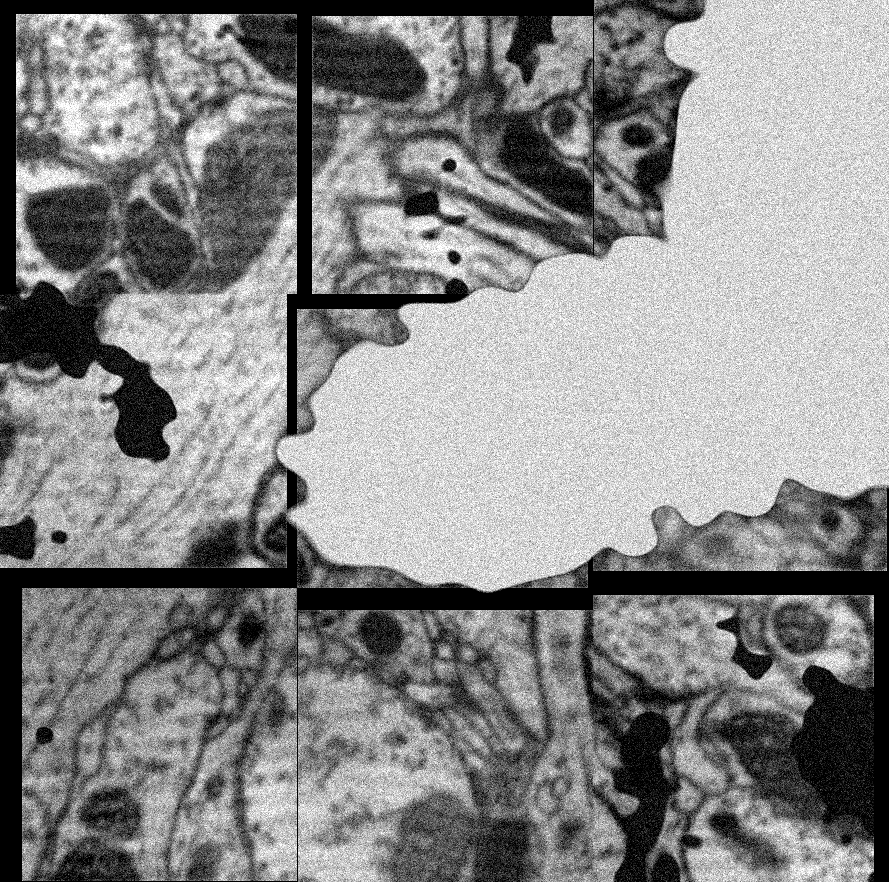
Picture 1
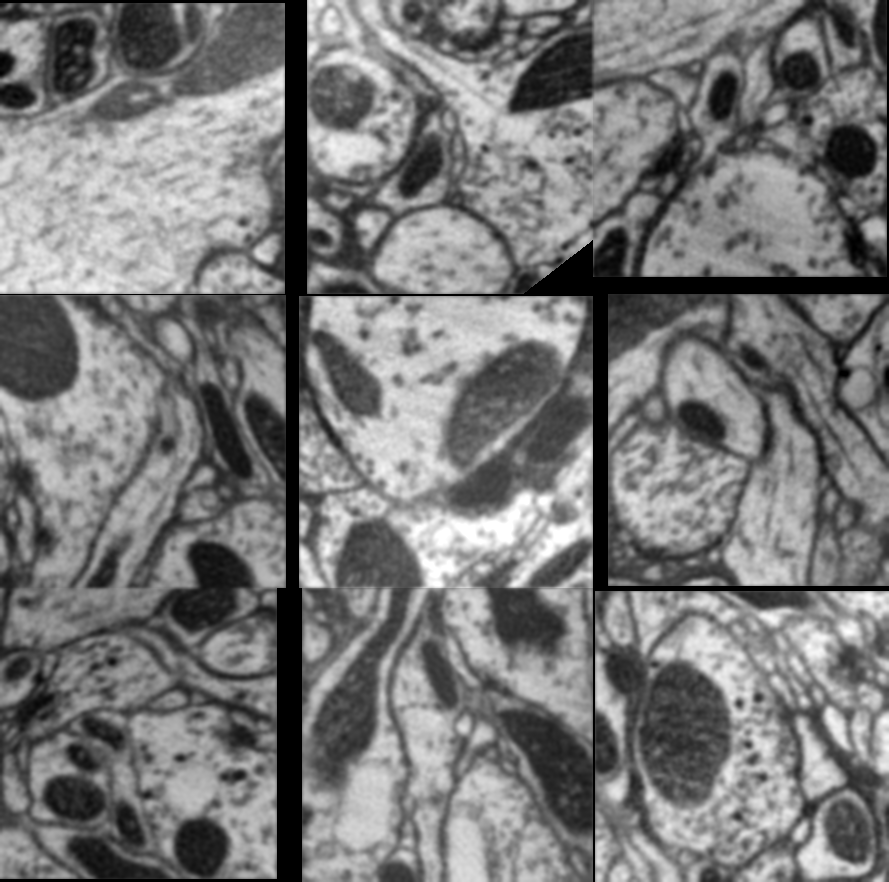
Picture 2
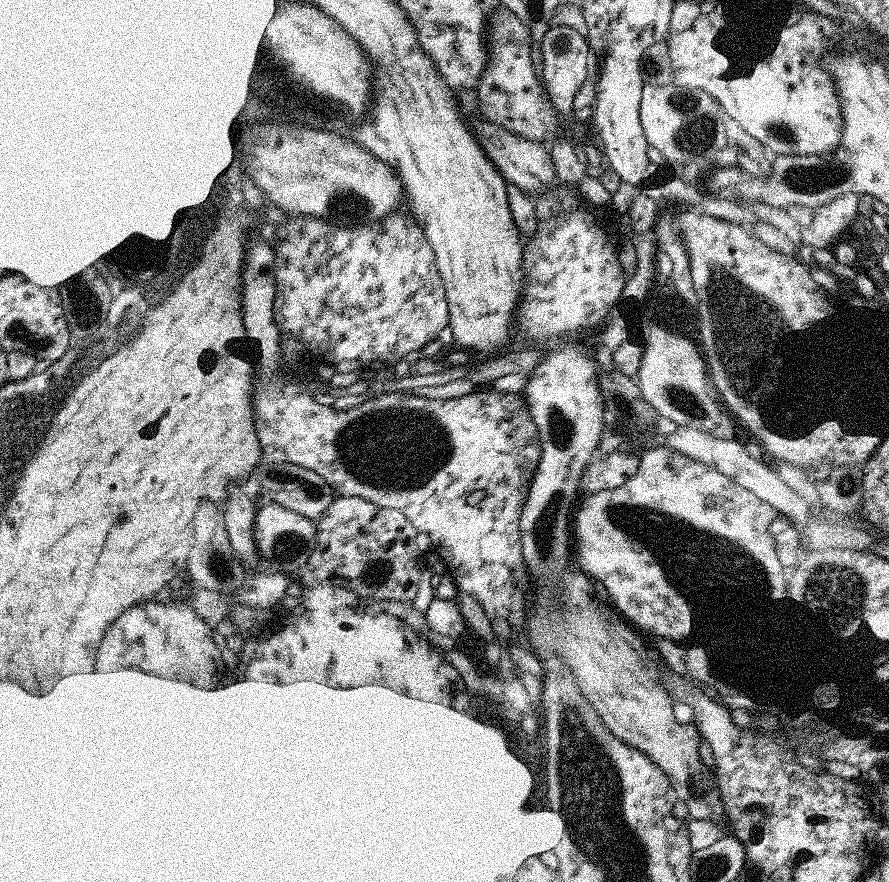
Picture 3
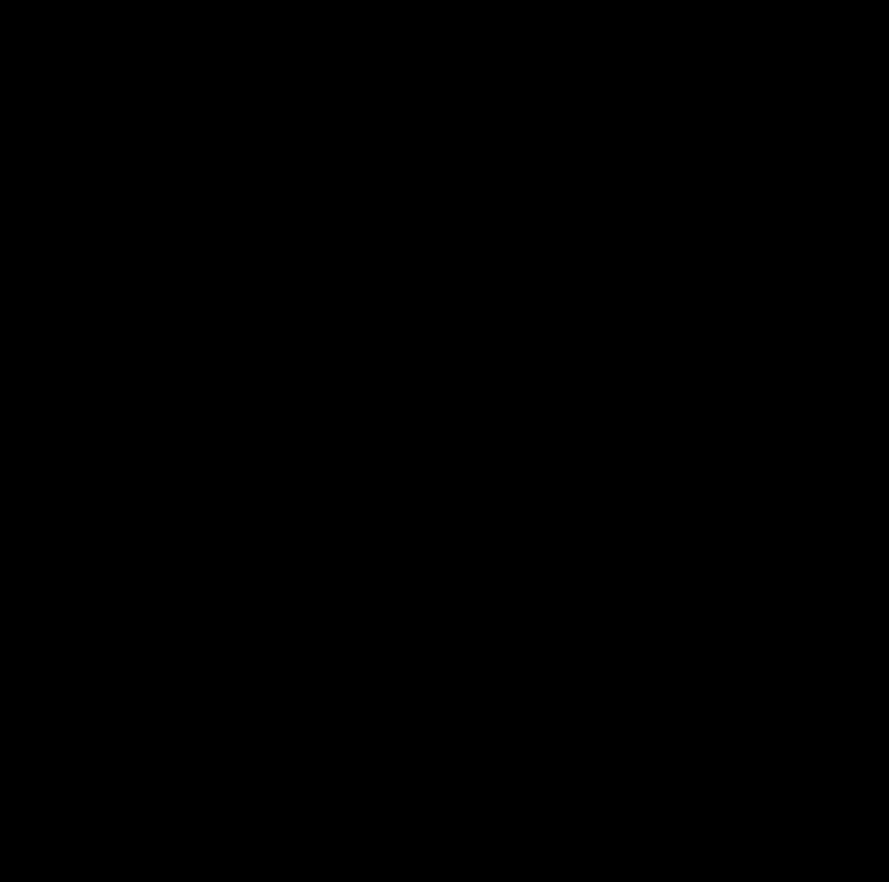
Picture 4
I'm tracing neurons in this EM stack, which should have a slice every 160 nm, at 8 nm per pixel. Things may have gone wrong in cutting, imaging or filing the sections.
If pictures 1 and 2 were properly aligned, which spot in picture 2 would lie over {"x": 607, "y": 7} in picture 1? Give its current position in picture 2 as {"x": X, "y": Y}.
{"x": 126, "y": 634}

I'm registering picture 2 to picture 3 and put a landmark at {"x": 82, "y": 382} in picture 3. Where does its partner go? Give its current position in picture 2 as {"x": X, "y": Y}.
{"x": 34, "y": 143}

